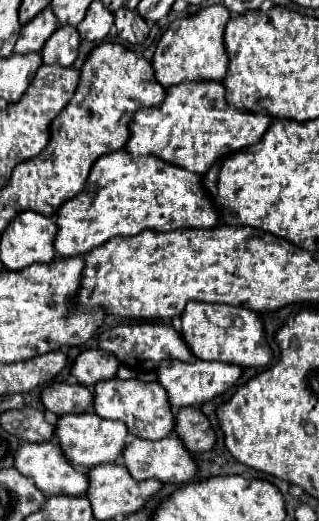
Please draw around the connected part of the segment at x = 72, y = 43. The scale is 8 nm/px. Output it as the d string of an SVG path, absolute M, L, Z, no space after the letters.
M60 26L44 44L44 50L40 52L42 62L72 66L78 56L78 44L80 44L78 30L72 26Z

